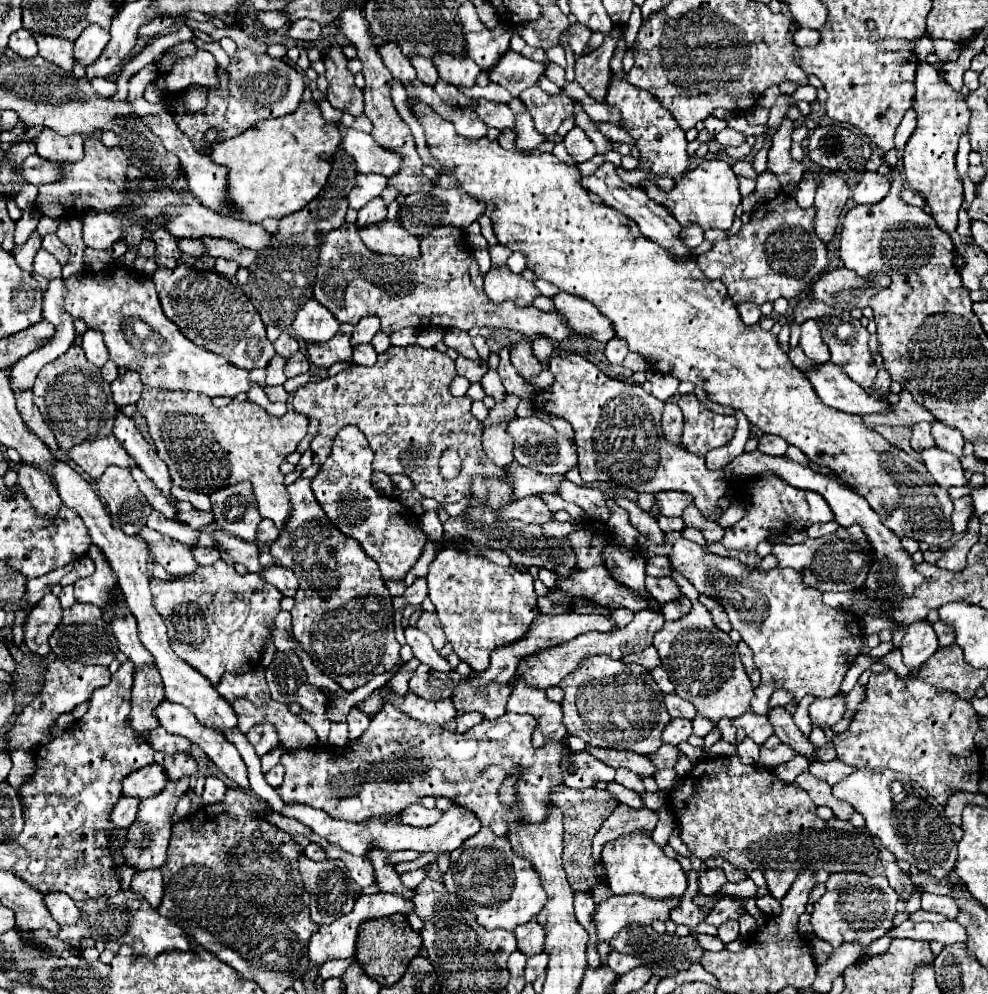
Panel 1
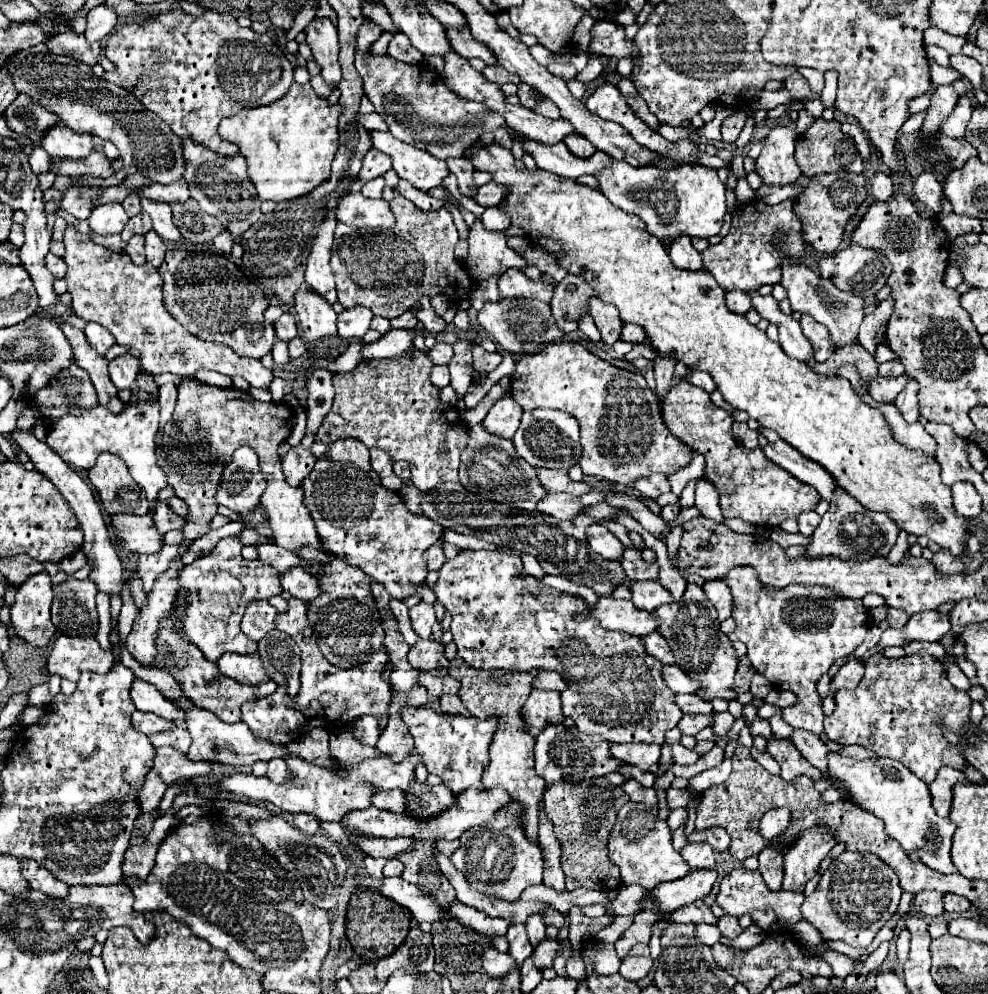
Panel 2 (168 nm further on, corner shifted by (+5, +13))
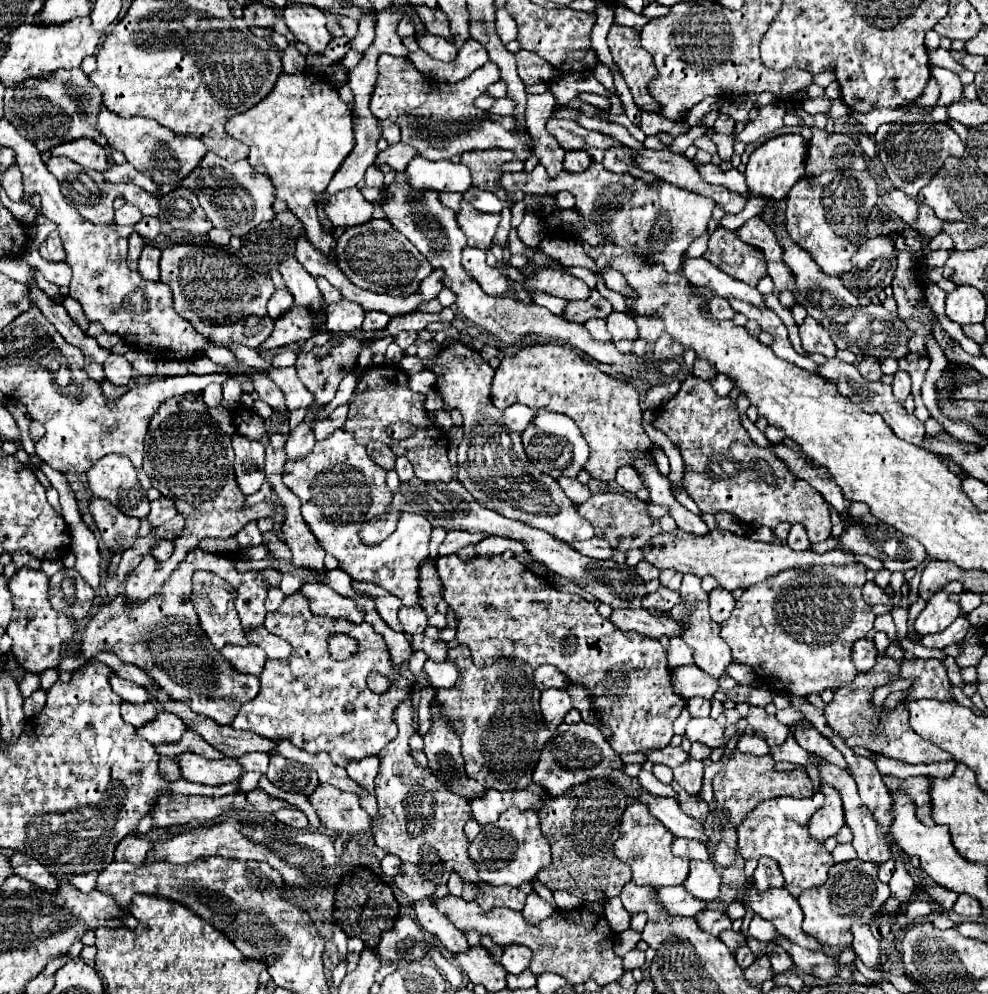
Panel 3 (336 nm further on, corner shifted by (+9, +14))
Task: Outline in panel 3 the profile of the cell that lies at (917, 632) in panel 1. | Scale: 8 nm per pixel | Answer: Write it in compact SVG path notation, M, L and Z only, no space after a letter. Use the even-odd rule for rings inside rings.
M945 590L931 596L919 618L915 620L915 628L919 634L935 634L943 632L957 616L961 614L959 602L949 600L949 594Z

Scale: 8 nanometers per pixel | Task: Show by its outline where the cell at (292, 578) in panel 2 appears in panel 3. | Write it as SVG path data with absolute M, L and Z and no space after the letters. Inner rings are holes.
M313 582L313 584L305 584L299 592L303 592L311 604L311 610L319 616L327 616L327 618L347 618L353 624L361 624L365 622L365 610L363 606L355 604L353 598L345 598L341 594L337 594L333 588L329 588L327 584L321 582Z

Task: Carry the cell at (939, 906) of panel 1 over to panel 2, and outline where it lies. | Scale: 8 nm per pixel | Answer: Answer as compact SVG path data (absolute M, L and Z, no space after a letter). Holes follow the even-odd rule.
M945 893L943 895L943 905L945 905L945 913L963 913L969 909L969 901L965 897L953 895L953 893Z

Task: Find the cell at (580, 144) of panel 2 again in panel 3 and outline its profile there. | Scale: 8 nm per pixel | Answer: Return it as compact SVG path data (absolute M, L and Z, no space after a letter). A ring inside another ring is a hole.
M567 152L565 154L565 170L567 172L583 172L591 166L591 158L587 152Z

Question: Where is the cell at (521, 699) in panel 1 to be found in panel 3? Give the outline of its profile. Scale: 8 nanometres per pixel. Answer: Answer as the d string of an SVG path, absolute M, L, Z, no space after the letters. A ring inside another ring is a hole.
M549 688L541 694L541 712L543 712L543 720L549 730L555 730L571 708L573 708L573 702L567 690Z

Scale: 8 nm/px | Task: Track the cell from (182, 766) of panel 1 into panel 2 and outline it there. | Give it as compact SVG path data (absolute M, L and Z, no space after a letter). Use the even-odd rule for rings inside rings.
M183 727L171 729L171 731L167 731L167 733L155 733L155 735L151 735L149 739L151 739L151 743L153 743L155 747L165 747L165 745L169 745L169 747L179 749L181 753L187 753L187 749L189 749L189 745L191 745L191 735L189 735L189 731L183 729Z

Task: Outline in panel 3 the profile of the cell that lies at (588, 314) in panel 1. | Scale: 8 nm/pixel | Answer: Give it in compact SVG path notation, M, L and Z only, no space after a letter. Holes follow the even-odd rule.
M613 312L607 318L607 330L611 332L613 342L617 342L617 340L637 340L639 338L637 324L635 324L633 316L629 316L629 314Z

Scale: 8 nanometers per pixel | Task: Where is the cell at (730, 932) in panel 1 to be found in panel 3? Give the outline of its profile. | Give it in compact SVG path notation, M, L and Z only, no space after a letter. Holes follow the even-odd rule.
M727 930L727 932L723 932L723 936L719 936L721 938L721 942L725 942L727 944L727 948L733 952L735 948L739 948L739 946L745 946L745 938L739 934L739 932L733 932L733 930Z

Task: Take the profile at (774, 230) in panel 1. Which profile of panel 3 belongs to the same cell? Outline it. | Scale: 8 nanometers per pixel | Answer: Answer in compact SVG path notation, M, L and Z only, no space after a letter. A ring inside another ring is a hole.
M717 228L709 238L709 246L703 258L715 264L721 272L727 272L735 280L751 286L757 286L761 276L767 274L763 254L755 252L755 248L749 244L743 244L739 234L733 230Z

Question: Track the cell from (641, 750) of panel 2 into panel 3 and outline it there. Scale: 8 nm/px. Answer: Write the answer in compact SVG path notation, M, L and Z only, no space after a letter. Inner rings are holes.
M667 746L667 748L661 748L659 752L647 752L649 756L649 762L653 764L665 764L669 768L675 768L683 762L687 762L689 754L681 748L681 746Z

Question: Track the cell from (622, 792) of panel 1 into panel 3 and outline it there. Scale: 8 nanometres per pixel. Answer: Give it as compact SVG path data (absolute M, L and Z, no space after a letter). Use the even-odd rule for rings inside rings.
M643 790L643 796L639 796L639 800L649 806L651 814L657 820L661 820L663 826L669 832L673 832L673 836L699 840L703 844L709 842L709 838L705 834L705 822L687 816L673 798L659 798L659 796L653 796L653 794Z

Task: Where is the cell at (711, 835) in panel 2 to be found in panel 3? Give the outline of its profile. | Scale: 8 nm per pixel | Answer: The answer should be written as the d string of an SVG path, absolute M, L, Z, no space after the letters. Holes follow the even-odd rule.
M675 780L671 782L671 786L673 786L673 790L679 794L679 806L681 806L681 810L683 810L685 814L689 814L689 816L693 816L693 818L697 818L697 820L705 820L705 818L707 818L709 806L707 806L707 802L705 802L703 798L699 798L699 796L689 796L679 784L675 784Z

